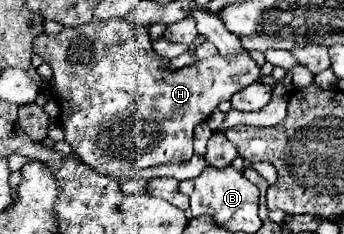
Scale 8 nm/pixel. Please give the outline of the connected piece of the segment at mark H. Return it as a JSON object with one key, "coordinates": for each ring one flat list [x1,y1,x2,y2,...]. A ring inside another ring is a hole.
{"coordinates":[[123,18,97,20,79,28,65,28,57,36,41,34,35,38,33,52,53,68,51,88,61,102,65,142,69,142,77,158,81,158,89,168,111,178,131,178,141,168,191,160,193,128,205,122,219,102,231,100,235,92,259,80,259,66,247,52,231,58,213,56,207,60,197,60,193,66,179,70,171,70,169,60,165,66,165,58,153,58,147,60,147,92,143,92,143,46,137,42,133,26]]}

